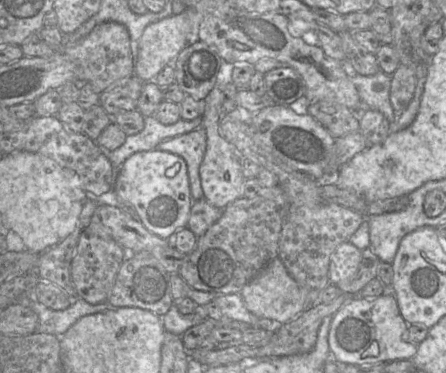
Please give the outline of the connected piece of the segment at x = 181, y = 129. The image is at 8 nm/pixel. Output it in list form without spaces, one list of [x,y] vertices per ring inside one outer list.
[[[153,116],[144,117],[144,128],[134,135],[127,135],[125,142],[115,150],[100,148],[115,168],[120,168],[132,154],[155,149],[161,142],[188,133],[202,126],[202,117],[193,120],[180,119],[174,124],[164,125]]]

